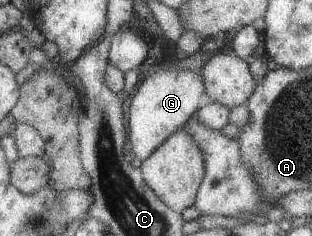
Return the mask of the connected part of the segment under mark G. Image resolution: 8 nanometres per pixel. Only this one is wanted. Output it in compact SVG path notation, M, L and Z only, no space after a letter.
M179 67L159 68L143 79L139 89L135 89L135 94L129 99L127 142L134 156L140 161L145 160L171 134L178 132L198 110L199 97L204 90L199 71L182 70Z

